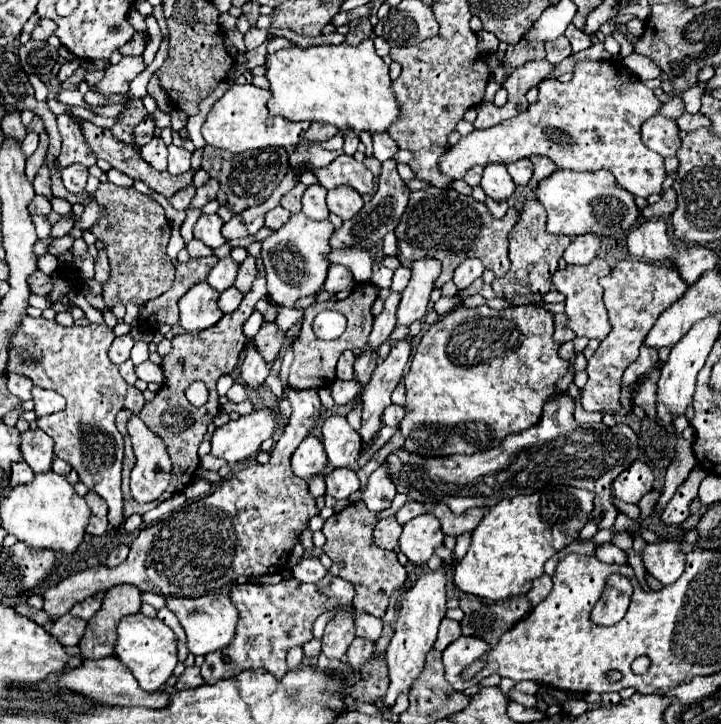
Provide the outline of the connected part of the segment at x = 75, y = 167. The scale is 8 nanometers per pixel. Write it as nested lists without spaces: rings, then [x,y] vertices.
[[[72,164],[62,170],[62,182],[66,190],[72,194],[80,194],[86,186],[86,180],[88,180],[88,168],[82,164]]]

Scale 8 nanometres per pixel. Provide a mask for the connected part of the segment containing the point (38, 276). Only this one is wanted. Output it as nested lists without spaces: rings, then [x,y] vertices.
[[[34,272],[34,276],[30,276],[30,290],[34,294],[48,296],[52,292],[52,278],[44,272]]]

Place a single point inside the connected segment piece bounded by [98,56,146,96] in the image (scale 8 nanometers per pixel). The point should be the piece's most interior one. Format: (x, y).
(117, 78)

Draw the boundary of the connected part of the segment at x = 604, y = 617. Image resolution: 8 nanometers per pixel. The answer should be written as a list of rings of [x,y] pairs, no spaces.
[[[598,600],[592,610],[596,624],[616,624],[628,610],[630,600]]]

